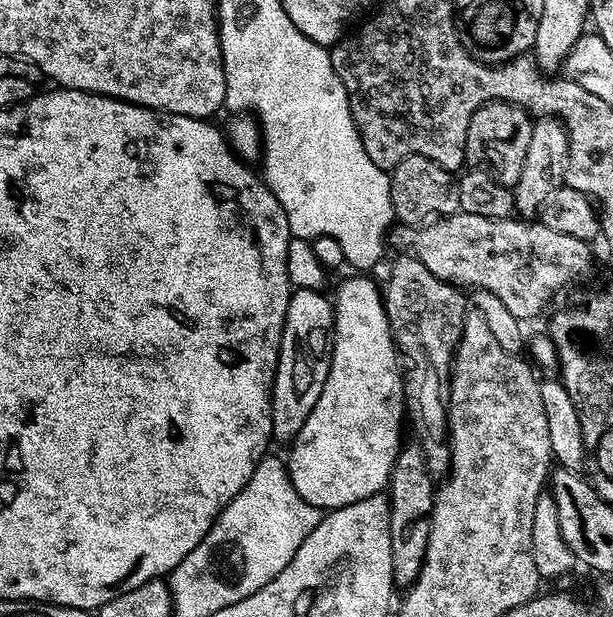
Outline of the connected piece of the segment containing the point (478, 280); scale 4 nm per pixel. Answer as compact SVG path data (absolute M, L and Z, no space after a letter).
M458 211L451 216L432 219L422 226L392 227L389 240L400 248L400 253L417 257L430 272L437 274L437 278L467 290L480 288L489 290L489 294L497 294L509 314L513 314L521 322L528 322L534 316L541 315L554 292L569 287L591 268L592 245L588 241L573 238L569 234L557 234L557 230L549 230L549 226L541 222L528 222L523 218L498 220Z

